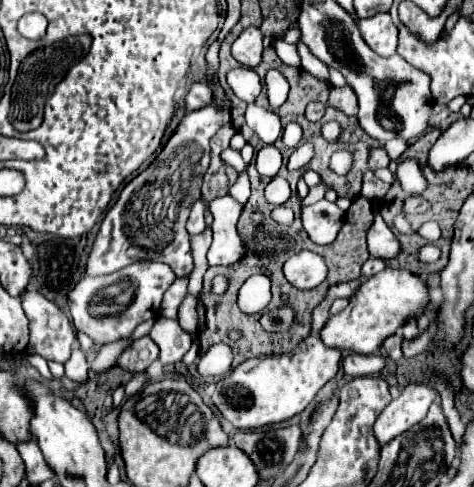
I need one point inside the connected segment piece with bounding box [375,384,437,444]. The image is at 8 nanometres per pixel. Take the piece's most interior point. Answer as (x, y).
(414, 401)

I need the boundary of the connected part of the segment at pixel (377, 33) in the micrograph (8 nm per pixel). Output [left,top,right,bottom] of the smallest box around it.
[359,14,397,56]

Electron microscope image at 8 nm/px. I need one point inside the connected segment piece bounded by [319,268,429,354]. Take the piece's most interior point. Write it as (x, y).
(384, 302)

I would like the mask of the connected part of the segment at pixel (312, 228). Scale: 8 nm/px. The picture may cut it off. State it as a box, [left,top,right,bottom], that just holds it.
[301,200,345,244]

